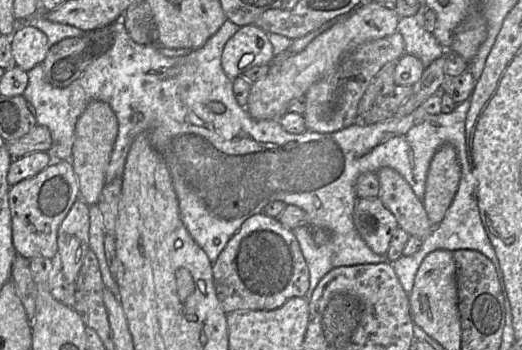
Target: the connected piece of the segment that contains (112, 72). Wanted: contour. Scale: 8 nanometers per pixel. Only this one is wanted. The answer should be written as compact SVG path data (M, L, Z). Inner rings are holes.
M118 19L114 21L112 24L109 25L110 32L111 32L111 37L112 37L112 43L110 47L103 53L101 54L98 58L96 58L84 71L84 73L73 83L71 83L69 86L65 88L58 88L54 87L51 84L47 82L45 79L44 71L42 68L42 65L36 65L33 67L31 70L27 72L28 75L28 84L23 92L23 97L27 102L30 102L35 110L35 119L37 122L37 125L40 126L45 126L51 136L52 136L52 141L53 145L51 149L49 150L48 154L51 157L51 160L68 160L71 161L71 156L72 156L72 146L73 142L75 139L75 127L78 118L80 115L83 113L84 109L93 100L100 100L103 102L106 102L110 105L111 109L115 113L118 121L118 134L116 137L116 141L114 143L114 147L110 156L110 160L108 163L108 166L105 171L105 179L106 182L111 182L112 180L116 178L121 178L123 171L124 171L124 165L126 161L127 154L129 152L129 149L134 141L134 139L141 133L146 133L149 138L149 142L152 146L152 148L161 156L161 158L164 160L166 163L169 173L171 176L173 188L175 190L177 199L178 199L178 205L179 205L179 212L181 219L187 228L188 232L192 236L192 238L195 240L195 242L205 251L207 254L208 258L212 262L212 264L216 261L218 258L219 254L221 251L224 249L226 246L227 242L229 239L235 234L235 232L238 231L238 229L241 227L242 223L247 220L249 217L261 213L264 211L264 208L266 205L272 201L279 200L284 202L285 204L292 204L300 207L303 209L307 215L308 215L308 225L303 225L299 226L292 231L294 232L294 235L296 236L301 251L303 253L303 256L306 260L308 269L309 269L309 288L307 290L307 293L304 295L308 301L311 298L311 295L316 288L317 284L319 281L322 279L322 277L327 274L330 270L336 267L340 266L352 266L352 265L359 265L359 264L377 264L377 263L383 263L387 261L386 255L378 255L374 253L364 242L364 240L360 237L358 231L355 228L354 222L353 222L353 210L354 206L357 200L357 195L355 191L355 183L357 178L366 172L375 172L383 167L389 167L394 170L396 170L411 186L413 192L419 199L423 199L424 192L425 192L425 183L426 183L426 177L427 177L427 172L429 169L430 162L436 153L436 151L443 145L443 144L451 144L457 154L457 158L460 164L461 168L461 176L459 180L459 185L458 189L455 193L455 196L452 200L452 203L450 204L449 208L447 209L445 216L443 220L435 226L432 231L429 233L429 235L423 240L422 246L420 249L413 255L411 256L403 256L401 255L396 261L390 262L392 265L392 268L394 269L394 272L403 288L403 290L409 295L413 289L414 285L414 279L415 275L417 273L417 270L419 269L423 259L432 251L437 250L437 249L443 249L443 250L448 250L448 251L456 251L459 249L469 249L469 250L475 250L480 253L482 253L484 256L486 256L495 266L496 272L498 279L501 284L503 284L503 274L499 266L498 258L496 256L496 253L494 251L494 248L487 236L487 233L485 231L485 228L482 224L480 213L479 213L479 208L478 208L478 200L477 200L477 181L475 177L473 176L470 165L467 159L467 146L466 146L466 133L465 133L465 121L466 121L466 116L468 113L468 110L470 108L470 98L463 101L462 103L457 104L455 109L450 112L450 113L440 113L436 115L432 115L427 113L421 105L417 107L412 113L401 117L401 118L390 118L382 122L378 122L375 124L364 124L362 122L356 122L355 124L348 126L346 128L343 128L341 130L331 132L331 133L318 133L315 131L311 131L306 129L303 133L301 134L292 134L286 132L281 124L279 123L279 120L255 120L251 118L251 116L248 114L247 110L245 107L240 106L234 96L233 92L233 79L228 77L222 67L221 67L221 55L223 52L224 45L226 42L237 32L239 29L239 26L236 24L232 23L230 20L226 19L224 23L221 25L221 27L217 30L217 32L212 35L208 41L200 48L191 50L188 54L184 56L178 56L178 57L167 57L163 54L160 53L159 48L157 45L140 45L135 43L131 37L129 36L125 25L123 24L121 19ZM76 88L82 88L84 91L83 99L78 103L76 106L72 106L70 104L70 95L72 91ZM210 102L220 102L224 105L225 110L222 113L214 113L212 112L209 108L208 105ZM310 226L319 226L323 229L326 229L330 233L330 239L328 242L325 244L318 244L315 242Z

